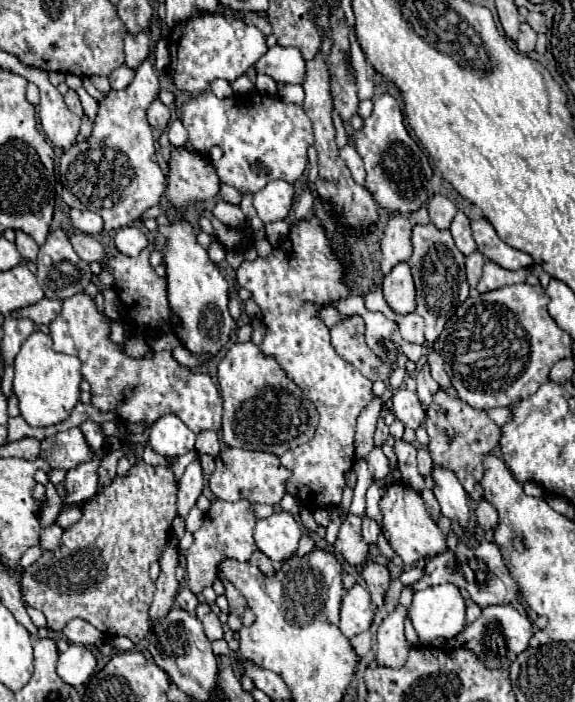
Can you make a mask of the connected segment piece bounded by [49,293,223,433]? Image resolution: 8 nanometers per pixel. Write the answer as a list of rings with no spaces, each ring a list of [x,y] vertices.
[[[77,293],[69,299],[63,299],[63,311],[57,315],[57,319],[49,325],[51,329],[51,339],[53,339],[53,349],[75,355],[83,363],[83,379],[91,385],[91,405],[97,407],[103,413],[115,413],[119,423],[147,423],[153,425],[159,417],[173,413],[177,415],[193,433],[211,429],[219,431],[221,429],[221,415],[223,415],[223,403],[219,397],[219,391],[213,383],[213,379],[207,373],[191,371],[189,367],[179,365],[171,351],[157,351],[149,353],[147,357],[135,359],[127,355],[117,343],[111,341],[111,319],[101,313],[95,305],[95,301],[87,293]]]

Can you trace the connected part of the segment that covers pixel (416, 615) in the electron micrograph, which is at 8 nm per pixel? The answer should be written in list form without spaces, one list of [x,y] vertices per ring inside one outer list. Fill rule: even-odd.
[[[435,585],[421,589],[413,595],[413,603],[409,607],[409,617],[413,621],[413,627],[419,635],[419,641],[429,645],[435,639],[453,639],[459,631],[465,627],[465,599],[461,597],[459,589],[455,585]]]

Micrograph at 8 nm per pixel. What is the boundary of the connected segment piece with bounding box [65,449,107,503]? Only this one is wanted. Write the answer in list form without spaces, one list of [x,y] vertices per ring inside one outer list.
[[[99,449],[91,461],[81,463],[79,467],[67,471],[65,485],[69,487],[69,499],[65,499],[65,503],[83,503],[97,493],[97,489],[99,489],[97,469],[99,469],[99,463],[105,457],[105,453],[107,453],[107,449]]]

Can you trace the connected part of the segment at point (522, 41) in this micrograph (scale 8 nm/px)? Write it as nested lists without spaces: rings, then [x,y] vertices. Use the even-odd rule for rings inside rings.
[[[521,23],[521,35],[517,39],[517,49],[521,53],[531,53],[535,49],[535,43],[537,43],[537,33],[527,23]]]

